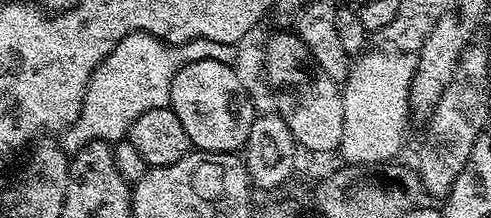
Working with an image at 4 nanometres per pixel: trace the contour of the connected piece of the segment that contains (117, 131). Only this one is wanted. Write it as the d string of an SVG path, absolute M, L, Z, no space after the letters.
M132 32L120 41L125 44L125 56L121 56L121 52L113 56L113 72L98 72L96 69L89 76L79 118L70 128L65 129L59 140L66 153L75 153L96 140L116 142L126 139L129 127L135 122L135 118L139 118L139 114L169 107L171 82L183 66L200 60L214 60L232 65L238 63L239 48L236 44L210 40L167 44L158 36L151 36L147 32Z

